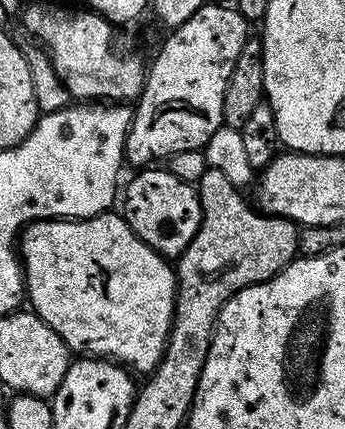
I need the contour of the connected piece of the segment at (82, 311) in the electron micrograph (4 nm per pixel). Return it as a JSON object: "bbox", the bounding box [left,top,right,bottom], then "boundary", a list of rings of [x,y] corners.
{"bbox":[20,213,178,373],"boundary":[[[103,213],[87,219],[38,219],[26,226],[20,236],[20,262],[24,268],[24,291],[29,306],[35,315],[39,315],[49,327],[65,341],[71,352],[86,357],[101,357],[125,365],[131,372],[149,373],[158,368],[162,354],[166,351],[166,340],[170,338],[170,322],[174,319],[174,299],[178,295],[178,281],[175,268],[166,256],[156,253],[132,229],[118,213]]]}

